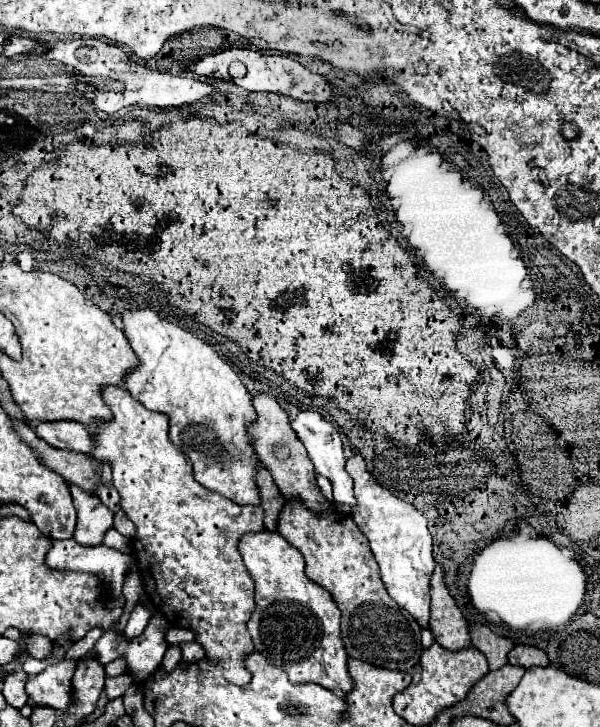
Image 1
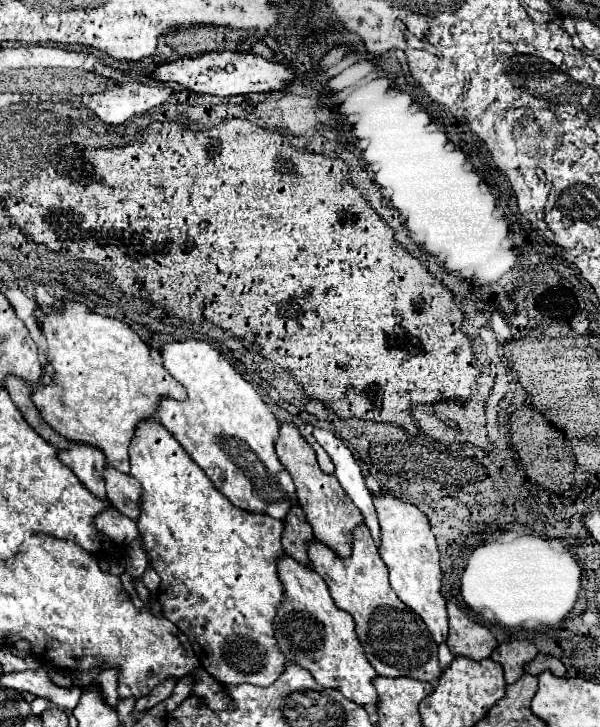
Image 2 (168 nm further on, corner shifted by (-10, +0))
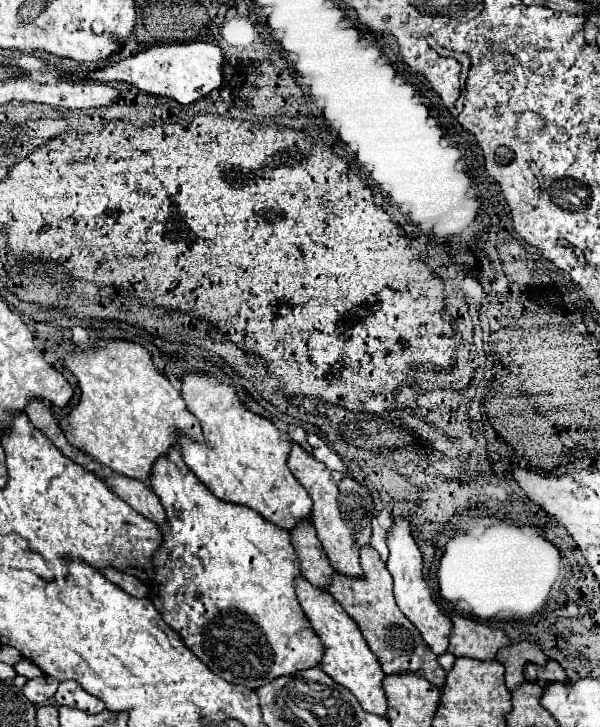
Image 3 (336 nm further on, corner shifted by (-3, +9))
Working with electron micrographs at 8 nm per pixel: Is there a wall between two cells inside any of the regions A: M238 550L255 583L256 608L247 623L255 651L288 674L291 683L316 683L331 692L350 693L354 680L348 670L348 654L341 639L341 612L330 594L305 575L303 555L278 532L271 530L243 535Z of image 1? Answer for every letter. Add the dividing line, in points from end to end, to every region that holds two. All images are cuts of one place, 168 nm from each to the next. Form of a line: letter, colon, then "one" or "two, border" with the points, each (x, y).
A: one

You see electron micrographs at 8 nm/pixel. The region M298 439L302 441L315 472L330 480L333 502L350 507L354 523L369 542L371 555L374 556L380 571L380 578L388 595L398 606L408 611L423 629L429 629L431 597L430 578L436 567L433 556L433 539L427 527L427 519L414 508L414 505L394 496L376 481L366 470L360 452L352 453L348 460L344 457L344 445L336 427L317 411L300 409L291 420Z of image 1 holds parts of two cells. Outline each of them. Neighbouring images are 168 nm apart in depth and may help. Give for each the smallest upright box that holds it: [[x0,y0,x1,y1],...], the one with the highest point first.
[[291,408,357,512],[345,452,437,629]]

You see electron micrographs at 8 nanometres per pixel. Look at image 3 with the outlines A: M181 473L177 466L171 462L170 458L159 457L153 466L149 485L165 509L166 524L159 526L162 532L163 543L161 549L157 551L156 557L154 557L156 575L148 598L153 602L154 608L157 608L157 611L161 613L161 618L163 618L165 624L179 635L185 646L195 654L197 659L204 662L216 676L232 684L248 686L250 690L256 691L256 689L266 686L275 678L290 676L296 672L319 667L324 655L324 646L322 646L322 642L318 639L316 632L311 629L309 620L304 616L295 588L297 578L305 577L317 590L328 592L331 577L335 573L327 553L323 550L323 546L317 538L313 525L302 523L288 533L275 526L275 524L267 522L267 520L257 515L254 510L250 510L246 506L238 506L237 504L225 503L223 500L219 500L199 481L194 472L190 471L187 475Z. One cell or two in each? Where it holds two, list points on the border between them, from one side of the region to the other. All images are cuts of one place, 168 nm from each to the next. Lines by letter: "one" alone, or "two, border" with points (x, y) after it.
A: two, border (290, 533), (290, 543), (299, 558), (299, 567), (303, 576)

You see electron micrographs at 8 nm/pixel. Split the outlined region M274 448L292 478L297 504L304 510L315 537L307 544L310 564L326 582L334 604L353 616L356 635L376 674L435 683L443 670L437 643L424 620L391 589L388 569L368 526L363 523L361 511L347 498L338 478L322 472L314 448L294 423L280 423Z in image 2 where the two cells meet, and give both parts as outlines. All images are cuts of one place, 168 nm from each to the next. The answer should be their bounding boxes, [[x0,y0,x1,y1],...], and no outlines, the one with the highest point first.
[[275,423,364,557],[307,523,443,683]]

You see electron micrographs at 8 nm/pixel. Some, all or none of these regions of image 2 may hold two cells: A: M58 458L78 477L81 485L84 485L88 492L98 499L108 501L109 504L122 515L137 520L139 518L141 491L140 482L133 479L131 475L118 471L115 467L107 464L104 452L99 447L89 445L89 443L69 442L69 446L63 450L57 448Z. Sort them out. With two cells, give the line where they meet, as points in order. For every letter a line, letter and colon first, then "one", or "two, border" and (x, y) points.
A: two, border (106, 463), (102, 469), (102, 480), (108, 500)

